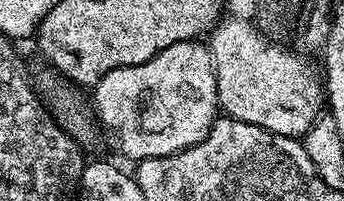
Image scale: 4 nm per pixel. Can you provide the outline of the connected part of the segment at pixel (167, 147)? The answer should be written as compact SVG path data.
M184 40L169 46L155 58L135 66L119 67L101 76L94 85L91 100L98 120L117 136L117 146L122 154L140 162L151 157L167 157L184 149L197 145L213 128L218 117L217 70L208 45L200 41Z

